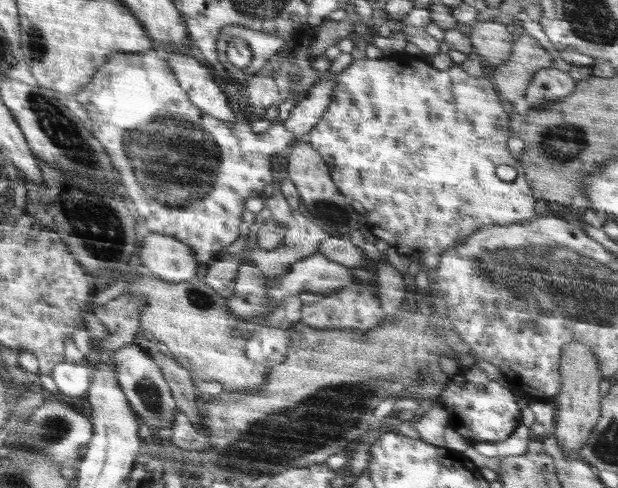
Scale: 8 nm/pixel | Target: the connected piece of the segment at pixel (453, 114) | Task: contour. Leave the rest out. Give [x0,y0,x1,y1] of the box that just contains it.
[304,57,543,295]

